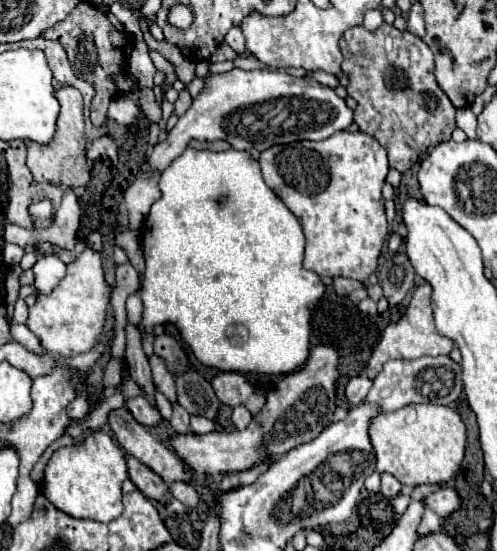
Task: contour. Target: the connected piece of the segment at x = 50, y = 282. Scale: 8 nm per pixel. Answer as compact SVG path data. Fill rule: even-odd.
M51 243L35 245L35 249L41 251L41 257L33 267L33 271L35 271L35 287L37 287L39 295L47 295L65 277L67 267L59 257L55 257Z

